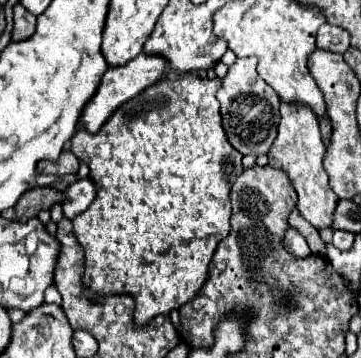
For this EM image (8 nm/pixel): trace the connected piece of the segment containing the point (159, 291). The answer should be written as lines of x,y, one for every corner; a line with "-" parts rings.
184,73
176,81
162,79
134,101
128,101
126,107
118,107
98,133
80,127
70,141
70,151
90,167
90,181
96,185
96,199
92,205
72,219
74,235
84,247
86,269
82,283
88,287
86,293
90,297
100,293
134,295
136,327
144,327
156,315
168,315
174,307
198,295
208,279
208,265
214,249
230,231
232,209
228,193
242,173
242,155
226,143
220,103
216,99
220,87
222,79
202,79
192,73

